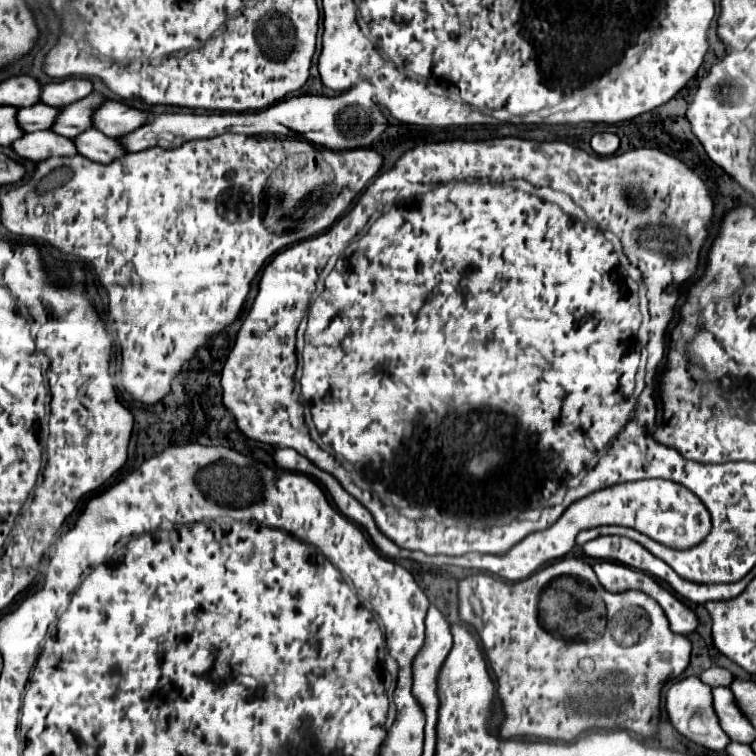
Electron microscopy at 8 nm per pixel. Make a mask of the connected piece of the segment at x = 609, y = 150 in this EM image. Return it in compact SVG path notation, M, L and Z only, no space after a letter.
M596 133L590 143L598 155L612 155L620 147L620 139L614 133Z

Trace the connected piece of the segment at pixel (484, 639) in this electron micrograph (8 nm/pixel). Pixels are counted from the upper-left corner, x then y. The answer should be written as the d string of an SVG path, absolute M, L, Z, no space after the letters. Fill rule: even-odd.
M578 557L558 559L518 583L484 573L470 575L458 583L458 613L460 621L479 635L485 657L496 675L498 697L504 713L508 713L500 725L502 739L540 737L572 741L582 731L604 725L636 731L644 739L654 737L660 721L662 685L686 671L692 651L688 637L670 631L666 615L654 599L640 591L606 591L592 567ZM562 575L590 581L604 599L608 625L600 639L566 641L548 633L540 624L538 602L542 589ZM622 635L638 635L638 641L634 645L622 645ZM612 719L616 719L616 725L612 725Z

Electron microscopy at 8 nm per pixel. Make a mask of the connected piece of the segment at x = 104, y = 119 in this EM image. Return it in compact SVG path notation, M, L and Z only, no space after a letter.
M106 101L94 111L92 123L104 135L118 137L136 131L138 127L142 127L142 123L148 123L148 117L150 117L148 111L128 107L126 103L120 101Z

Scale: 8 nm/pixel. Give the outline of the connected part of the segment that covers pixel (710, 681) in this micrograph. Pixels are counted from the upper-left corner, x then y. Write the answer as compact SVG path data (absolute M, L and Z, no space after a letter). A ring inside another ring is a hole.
M710 667L700 677L710 687L730 687L730 683L734 681L734 675L722 667Z

